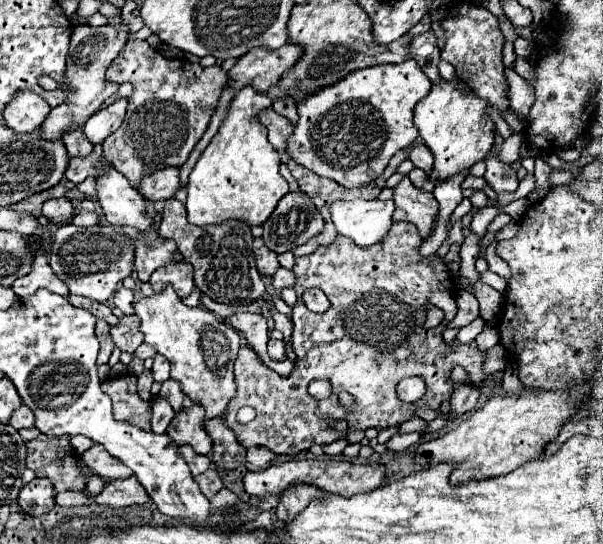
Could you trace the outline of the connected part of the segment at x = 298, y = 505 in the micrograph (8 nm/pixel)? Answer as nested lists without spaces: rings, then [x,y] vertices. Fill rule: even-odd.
[[[293,485],[285,493],[281,493],[281,501],[277,505],[277,519],[283,523],[293,521],[313,499],[323,499],[323,491],[311,485]]]

